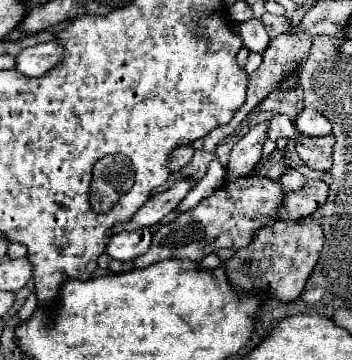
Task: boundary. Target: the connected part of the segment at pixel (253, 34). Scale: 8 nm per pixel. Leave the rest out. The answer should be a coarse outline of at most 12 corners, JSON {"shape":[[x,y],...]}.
{"shape":[[263,21],[233,23],[245,47],[263,53],[269,43]]}

